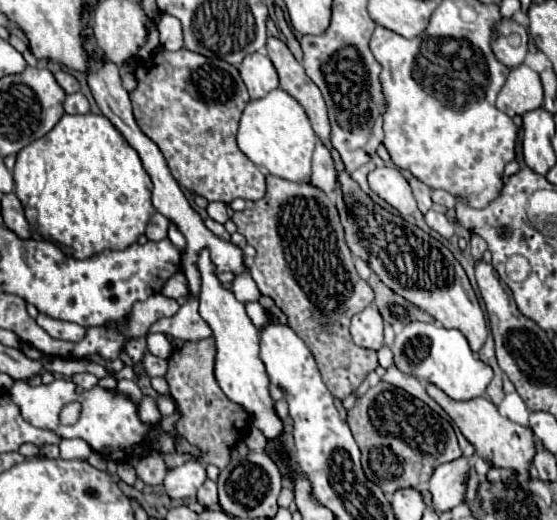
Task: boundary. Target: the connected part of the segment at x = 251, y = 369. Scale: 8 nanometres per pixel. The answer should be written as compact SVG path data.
M203 248L197 254L197 270L201 274L201 290L199 290L199 314L211 326L213 338L217 342L217 358L215 358L215 378L221 390L229 400L241 404L249 416L253 416L251 424L257 426L267 440L275 440L283 432L283 422L273 412L273 400L269 396L269 378L265 376L265 366L259 358L259 332L251 318L245 312L245 304L241 304L235 294L221 284L215 272L215 264L209 258L209 250Z

